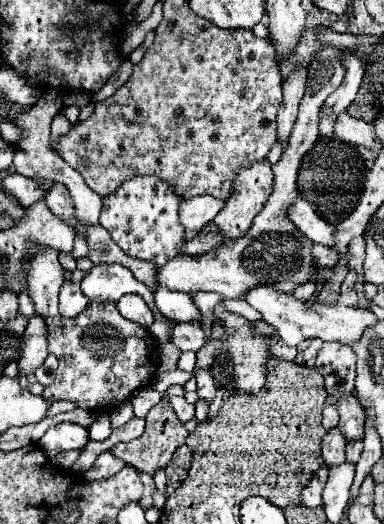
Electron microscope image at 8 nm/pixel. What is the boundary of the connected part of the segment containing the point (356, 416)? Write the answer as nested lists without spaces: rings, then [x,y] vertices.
[[[347,394],[333,404],[341,416],[339,430],[347,440],[363,438],[363,410],[353,394]]]

